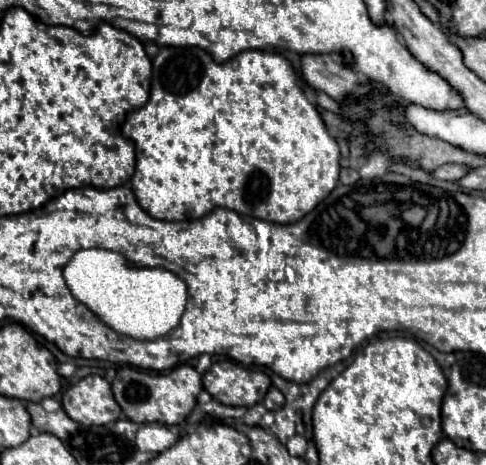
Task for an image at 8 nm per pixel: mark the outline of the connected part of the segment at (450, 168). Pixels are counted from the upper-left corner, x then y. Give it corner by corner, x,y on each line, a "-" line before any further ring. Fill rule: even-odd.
445,164
445,166
435,168
435,170
431,172
431,176
433,176
433,178
439,178
439,180
451,180
451,182
455,182
455,180
459,180
465,172
469,172
469,168
467,168
467,166
459,166
459,164

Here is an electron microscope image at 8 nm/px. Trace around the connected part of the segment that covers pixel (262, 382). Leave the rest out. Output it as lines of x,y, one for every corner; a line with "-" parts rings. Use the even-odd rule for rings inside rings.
219,360
203,374
203,388
229,406
253,406
263,402
271,382
261,370
245,368
233,360

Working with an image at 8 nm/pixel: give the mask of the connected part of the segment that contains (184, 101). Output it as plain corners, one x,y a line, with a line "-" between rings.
161,48
161,52
153,58
153,84
151,84
153,100
149,96
147,104
135,112
127,114
127,120
121,128
121,134
127,136
135,144
137,166
131,176
131,186
135,198
141,208
159,220
195,220
209,214
213,208
229,208
239,214
247,214
261,220
271,220
275,224
293,224
301,220
307,212
311,212
321,200
325,200
339,180
339,146
329,136
319,112
305,98
303,90
297,84
297,74
287,58
273,52
247,50
239,52
231,60
217,64
205,50
201,48

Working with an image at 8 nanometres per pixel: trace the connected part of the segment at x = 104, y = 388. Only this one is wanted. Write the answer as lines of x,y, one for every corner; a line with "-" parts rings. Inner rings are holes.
91,374
63,394
63,410
83,426
101,426
121,418
121,408
113,398
105,378

